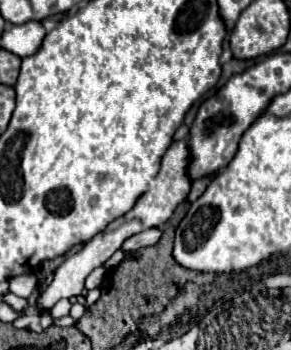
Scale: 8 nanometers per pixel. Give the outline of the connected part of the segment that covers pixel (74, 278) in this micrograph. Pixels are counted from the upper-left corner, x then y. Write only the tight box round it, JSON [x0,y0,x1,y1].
[35,141,191,311]

